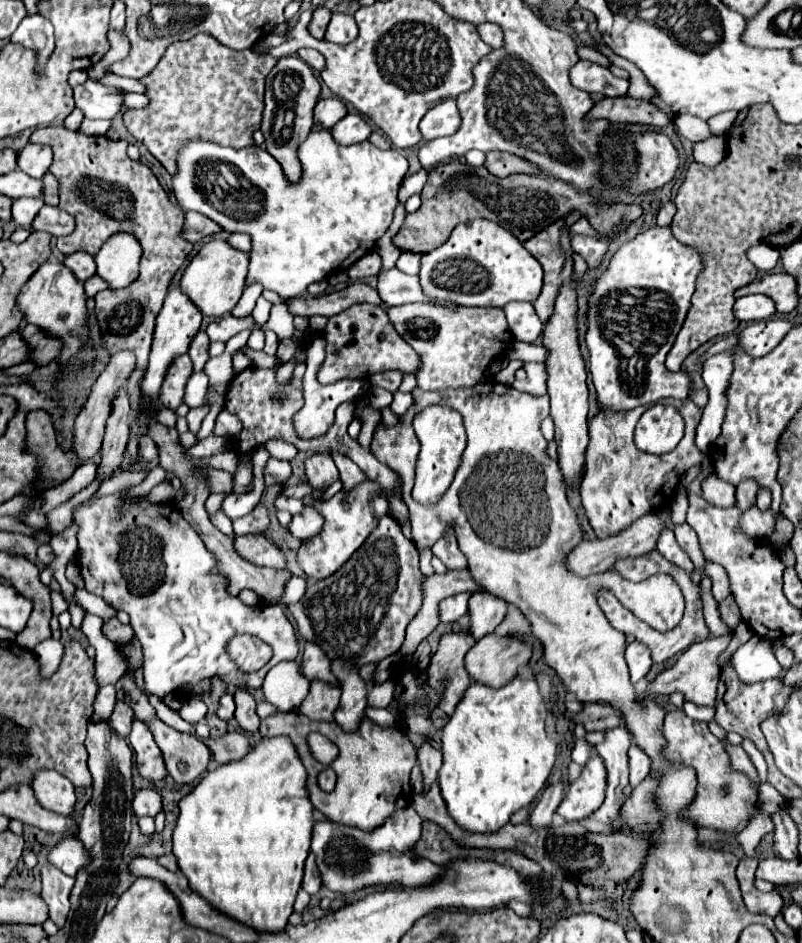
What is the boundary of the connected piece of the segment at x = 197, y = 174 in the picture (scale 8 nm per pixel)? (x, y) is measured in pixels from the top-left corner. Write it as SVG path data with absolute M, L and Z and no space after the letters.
M319 129L319 131L311 131L307 141L299 147L299 159L303 165L303 177L299 181L299 185L289 185L289 181L285 179L281 165L267 153L267 149L263 147L243 147L243 149L233 149L233 147L223 147L217 145L213 141L201 141L201 139L193 139L193 141L185 141L185 145L179 149L177 155L177 173L173 175L173 193L175 199L179 203L179 207L183 211L197 211L205 217L209 217L211 221L219 223L225 231L229 233L247 233L253 239L253 251L251 251L251 263L249 263L249 275L247 275L247 285L259 281L265 289L275 291L279 297L291 299L291 297L299 297L307 291L307 287L311 283L323 281L325 277L329 277L331 273L335 273L337 269L347 269L349 265L353 265L359 257L363 257L365 253L369 253L375 243L381 239L381 235L389 229L391 221L393 221L393 211L397 207L397 191L401 187L401 153L395 149L383 151L379 147L375 147L371 141L365 143L357 143L357 145L341 145L333 139L331 131L327 129Z

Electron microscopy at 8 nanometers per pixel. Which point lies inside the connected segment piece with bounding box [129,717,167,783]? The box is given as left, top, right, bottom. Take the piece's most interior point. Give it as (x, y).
(148, 760)

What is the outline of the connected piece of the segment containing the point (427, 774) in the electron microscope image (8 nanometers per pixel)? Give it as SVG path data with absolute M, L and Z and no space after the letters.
M425 745L419 751L419 767L423 773L423 793L427 793L433 785L433 781L437 779L437 771L441 767L441 751Z

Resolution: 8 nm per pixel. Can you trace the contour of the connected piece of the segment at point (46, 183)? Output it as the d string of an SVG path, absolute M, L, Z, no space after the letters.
M51 173L43 177L43 199L49 205L59 205L59 185L57 185L57 177L53 177Z

